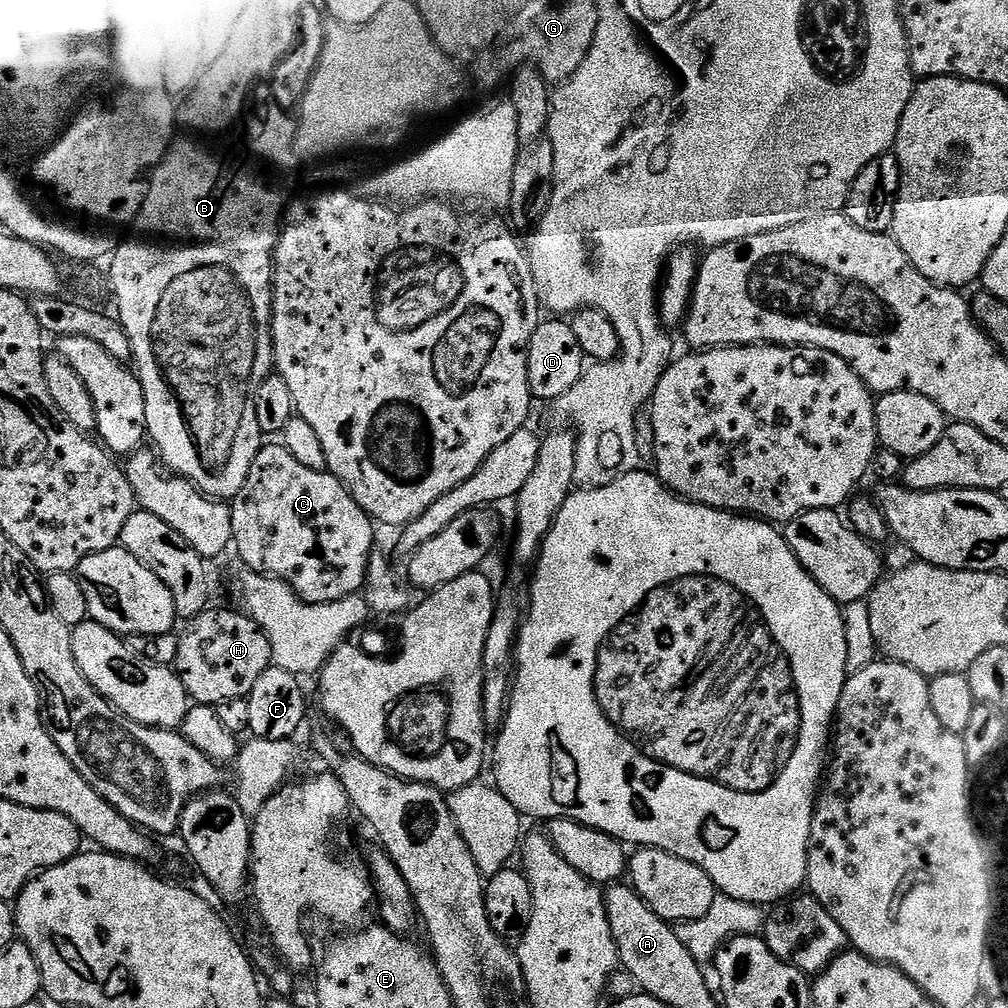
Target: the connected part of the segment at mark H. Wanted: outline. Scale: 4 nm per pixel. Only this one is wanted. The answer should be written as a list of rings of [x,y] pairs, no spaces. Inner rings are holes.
[[[212,606],[185,628],[188,629],[179,637],[174,671],[182,686],[186,686],[186,694],[193,705],[215,706],[234,698],[247,698],[254,690],[254,682],[258,682],[272,664],[266,634],[243,611],[231,612],[228,608]]]

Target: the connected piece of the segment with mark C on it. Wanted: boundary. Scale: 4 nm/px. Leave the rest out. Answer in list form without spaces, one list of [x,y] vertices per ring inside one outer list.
[[[265,443],[250,466],[250,474],[246,474],[242,490],[232,497],[230,507],[234,552],[240,555],[247,571],[273,576],[290,585],[309,606],[333,604],[347,596],[357,595],[363,589],[368,560],[374,551],[374,521],[348,493],[348,487],[331,472],[302,466],[294,454],[284,449],[283,443]]]

